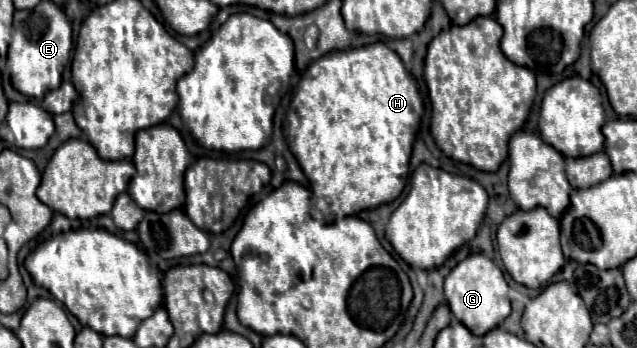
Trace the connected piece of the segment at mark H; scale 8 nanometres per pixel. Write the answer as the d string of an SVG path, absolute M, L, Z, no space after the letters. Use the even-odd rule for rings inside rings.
M376 42L324 54L305 71L290 103L294 110L287 112L284 134L292 154L310 180L314 200L311 208L318 217L323 212L323 215L332 214L337 221L396 200L406 186L410 152L424 112L416 81L406 72L398 54L386 44Z

